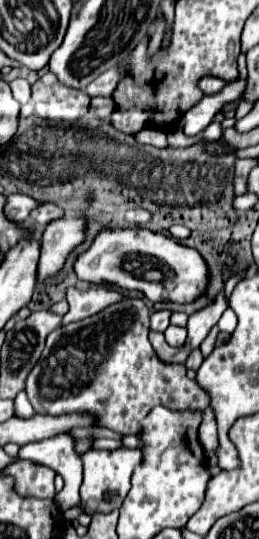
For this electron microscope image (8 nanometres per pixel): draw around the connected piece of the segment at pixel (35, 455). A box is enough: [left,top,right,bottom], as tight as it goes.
[18,433,82,511]

